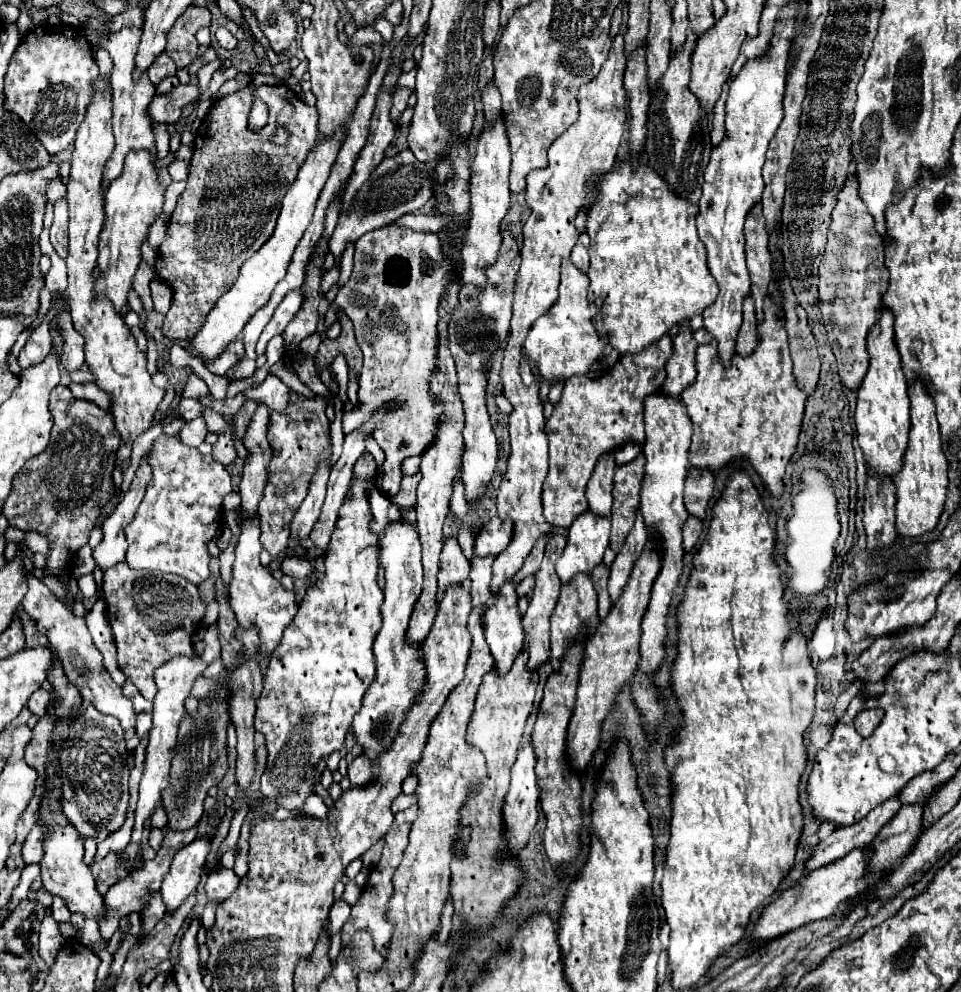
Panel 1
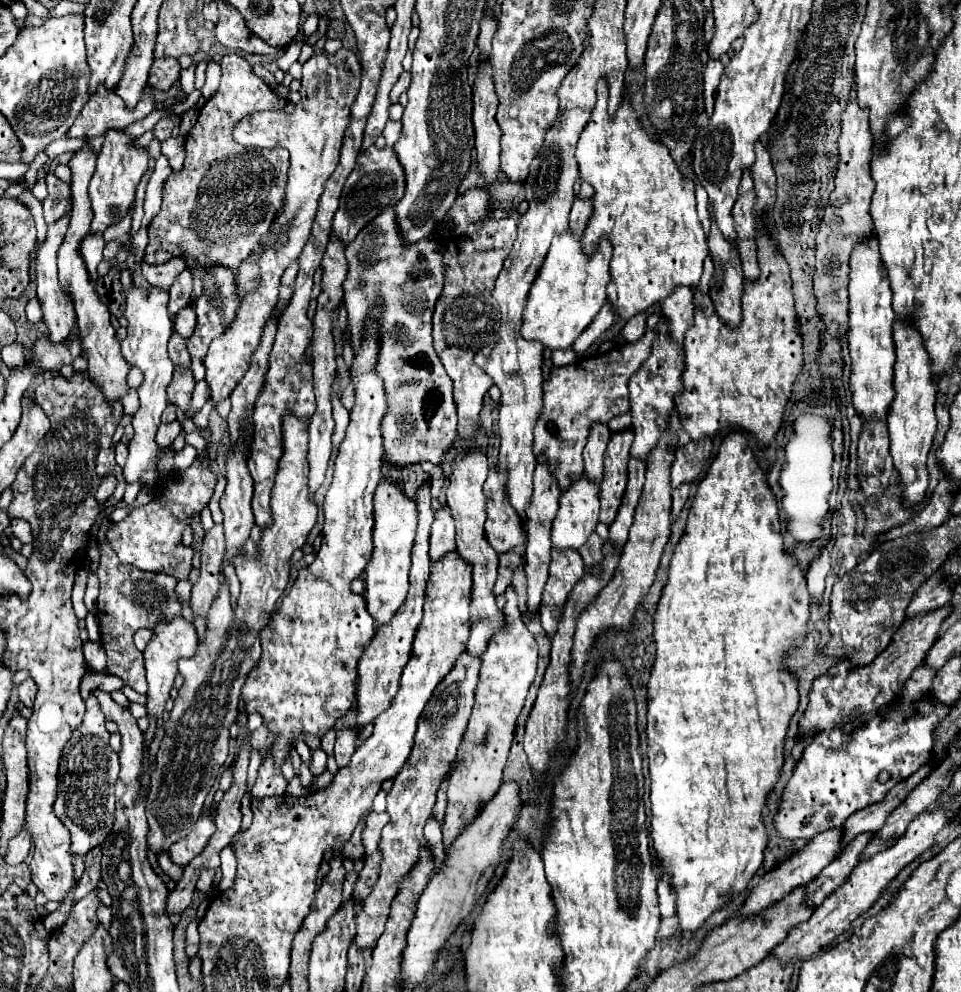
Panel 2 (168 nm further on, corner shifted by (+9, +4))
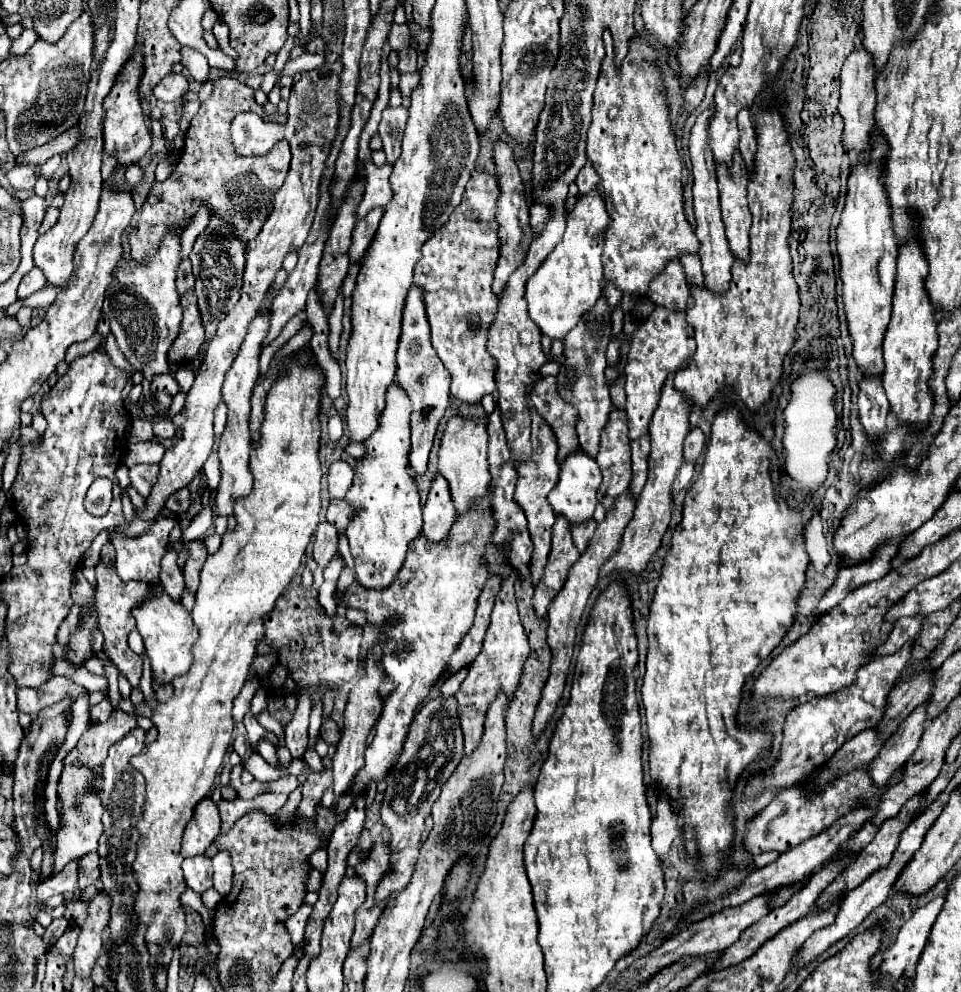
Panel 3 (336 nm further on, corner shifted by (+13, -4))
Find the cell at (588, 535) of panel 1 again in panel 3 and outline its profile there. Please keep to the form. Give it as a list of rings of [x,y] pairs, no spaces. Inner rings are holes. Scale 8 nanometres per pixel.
[[[581,449],[575,451],[573,455],[569,455],[563,463],[561,463],[561,473],[559,473],[559,483],[555,485],[555,489],[549,493],[549,505],[555,513],[555,517],[565,517],[569,521],[571,527],[575,525],[583,525],[585,521],[593,519],[593,511],[597,507],[597,489],[601,485],[601,471],[597,461],[593,461],[591,457],[587,457]]]

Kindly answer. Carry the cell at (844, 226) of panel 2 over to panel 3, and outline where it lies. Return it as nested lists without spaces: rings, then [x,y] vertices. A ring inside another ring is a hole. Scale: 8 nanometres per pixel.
[[[857,43],[857,49],[847,57],[843,71],[841,71],[841,101],[839,101],[839,113],[845,121],[841,141],[847,149],[847,157],[851,165],[857,159],[867,159],[867,153],[871,151],[871,131],[875,127],[875,69],[871,55],[863,49],[861,43]]]

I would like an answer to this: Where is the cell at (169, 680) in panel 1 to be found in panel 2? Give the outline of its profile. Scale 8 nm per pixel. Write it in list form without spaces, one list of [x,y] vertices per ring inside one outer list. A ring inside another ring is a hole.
[[[175,617],[175,621],[167,621],[165,623],[157,623],[153,627],[153,637],[147,643],[143,655],[145,655],[145,669],[147,669],[147,683],[149,683],[149,691],[147,691],[147,711],[155,717],[159,717],[165,709],[165,703],[169,699],[169,691],[173,687],[175,675],[177,675],[177,661],[183,657],[191,657],[195,655],[197,649],[197,633],[193,623],[189,623],[183,617]]]

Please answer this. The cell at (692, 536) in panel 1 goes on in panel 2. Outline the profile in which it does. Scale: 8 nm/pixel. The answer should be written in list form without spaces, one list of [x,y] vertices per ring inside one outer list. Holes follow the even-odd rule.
[[[689,483],[687,485],[681,485],[681,489],[677,489],[677,491],[673,491],[673,519],[677,519],[677,515],[681,513],[681,509],[683,509],[683,505],[685,505],[685,501],[687,501],[687,497],[689,497]]]

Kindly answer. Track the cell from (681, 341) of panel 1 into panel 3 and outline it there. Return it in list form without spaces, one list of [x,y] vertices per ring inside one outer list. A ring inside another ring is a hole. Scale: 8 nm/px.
[[[671,261],[665,271],[651,281],[649,299],[655,305],[663,305],[675,311],[685,311],[687,305],[691,305],[691,293],[679,261]]]

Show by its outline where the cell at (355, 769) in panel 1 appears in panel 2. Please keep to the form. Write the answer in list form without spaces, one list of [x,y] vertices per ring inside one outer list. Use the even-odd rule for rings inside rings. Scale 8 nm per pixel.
[[[339,729],[337,739],[335,739],[335,759],[337,759],[339,767],[343,767],[345,763],[351,761],[351,755],[355,753],[355,747],[357,747],[355,729]]]

